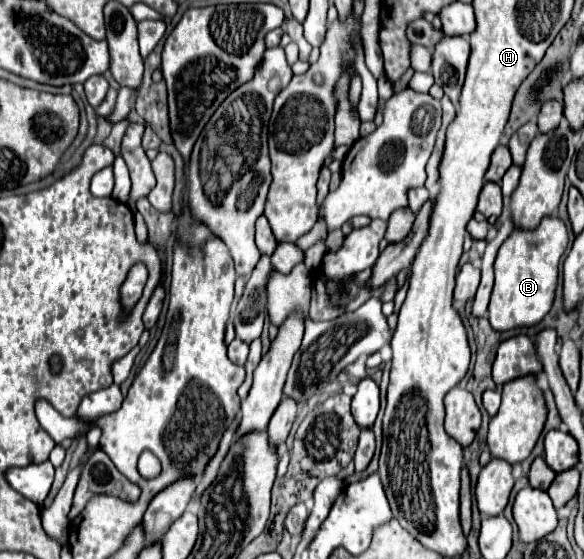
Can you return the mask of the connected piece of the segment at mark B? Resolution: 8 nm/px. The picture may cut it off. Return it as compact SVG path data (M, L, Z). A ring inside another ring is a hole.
M558 216L542 218L534 230L514 228L514 232L500 246L494 264L496 282L488 306L488 318L494 330L504 332L518 326L532 326L548 314L558 284L558 264L566 246L568 228Z

